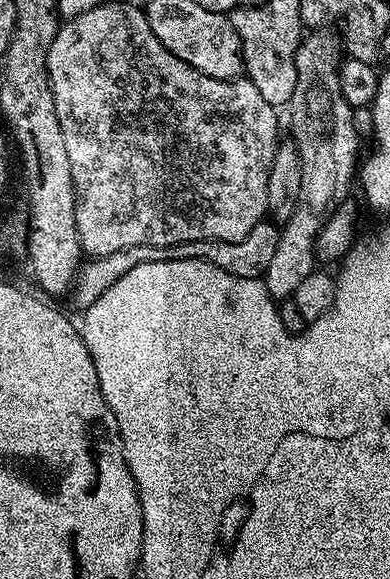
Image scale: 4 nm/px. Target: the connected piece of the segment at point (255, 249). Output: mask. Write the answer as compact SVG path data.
M262 221L257 227L249 231L245 239L239 241L227 240L193 240L189 243L173 245L138 244L135 247L122 248L112 255L90 258L79 268L75 284L71 288L71 296L79 309L91 306L126 272L133 270L141 263L176 261L177 259L199 258L202 261L213 263L223 271L239 278L262 278L273 259L273 251L279 242L279 232L276 224L271 221Z

